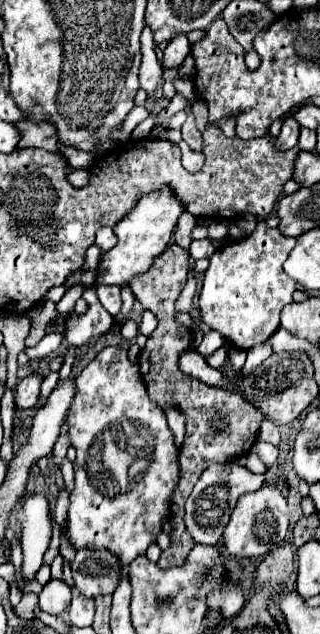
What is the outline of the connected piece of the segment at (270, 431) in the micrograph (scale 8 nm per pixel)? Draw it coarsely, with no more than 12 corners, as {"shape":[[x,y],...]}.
{"shape":[[263,419],[257,441],[279,445],[279,427],[271,419]]}

